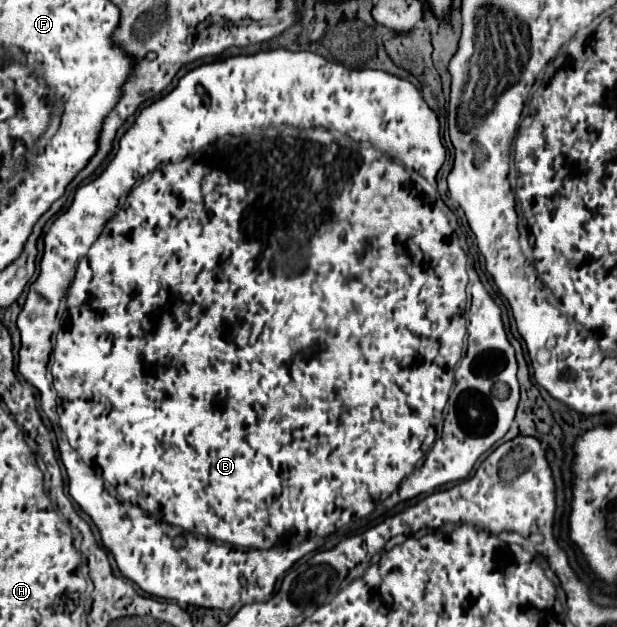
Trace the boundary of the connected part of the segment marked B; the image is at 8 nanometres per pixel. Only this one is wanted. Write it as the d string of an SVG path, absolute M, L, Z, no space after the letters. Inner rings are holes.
M274 49L274 51L260 51L260 53L254 53L254 55L231 55L192 69L190 73L184 75L184 79L178 81L178 85L172 89L172 93L168 93L162 99L154 101L152 105L144 107L142 113L138 115L138 119L134 121L134 125L120 139L118 153L108 163L104 173L96 178L96 181L90 181L88 185L80 187L76 191L76 197L74 197L72 205L51 224L48 233L44 236L45 247L42 261L40 261L40 275L30 285L30 293L26 297L26 303L24 303L24 307L22 307L22 311L18 315L18 329L20 335L22 335L22 349L19 351L16 370L30 385L34 385L38 389L40 405L42 405L42 411L46 413L46 417L50 421L58 421L58 415L60 415L60 421L62 421L60 429L64 433L58 435L58 451L60 451L60 459L62 459L62 463L66 467L66 473L68 473L68 479L70 479L70 483L68 483L70 497L80 505L80 509L98 527L100 539L102 539L104 547L108 551L112 551L114 561L116 561L120 573L124 577L132 579L144 593L150 593L150 595L156 595L156 597L164 597L164 599L170 599L170 601L178 601L178 603L188 603L188 605L196 605L196 607L210 607L210 609L224 609L224 611L232 609L234 605L264 601L264 599L268 599L272 595L276 579L286 569L290 569L294 561L298 561L300 557L304 557L308 553L308 543L300 543L300 541L304 541L310 533L326 537L332 531L344 527L346 523L350 523L350 521L354 521L358 517L370 515L378 503L381 503L381 509L389 510L399 502L412 499L412 497L416 497L420 493L432 493L438 485L466 479L468 473L472 471L476 459L484 451L488 451L498 439L502 439L506 435L506 431L512 425L514 411L518 407L518 397L520 397L520 389L518 389L518 381L516 381L518 365L516 365L514 349L508 343L508 337L506 337L506 331L504 331L502 311L492 301L492 297L486 293L486 289L480 285L480 281L472 283L470 323L466 325L466 305L468 305L468 293L466 293L468 269L466 267L468 267L468 257L462 251L462 247L458 243L458 237L456 237L454 229L448 223L446 213L438 207L436 199L432 199L430 195L424 193L426 186L436 188L436 176L438 169L444 163L444 159L446 159L446 151L444 151L442 141L440 141L438 117L428 107L428 103L424 101L420 91L406 79L394 77L394 75L384 73L384 71L374 71L374 69L362 69L362 71L346 69L340 63L328 61L328 59L324 59L324 57L316 55L316 53L310 53L310 51ZM236 179L244 179L244 183L248 183L248 199L244 199L242 189L236 187L238 185L238 183L234 183ZM60 279L64 279L64 281L70 279L70 285L64 283L64 289L68 287L66 289L66 299L64 299L64 309L58 309L60 307ZM54 309L58 311L60 329L56 333L54 363L52 363L52 369L48 369L52 341L46 343L48 339L44 339L44 311L48 311L48 317L50 317ZM466 331L468 331L468 345L466 345L466 353L462 357L464 333ZM106 485L110 485L112 491L116 491L116 495L112 495L106 489Z

